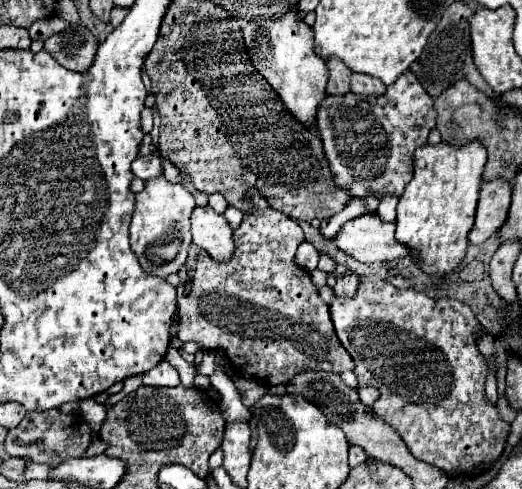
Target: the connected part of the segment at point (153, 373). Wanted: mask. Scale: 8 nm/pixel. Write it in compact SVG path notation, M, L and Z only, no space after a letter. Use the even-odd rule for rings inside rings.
M162 360L152 370L148 370L142 376L142 380L146 386L178 386L180 384L180 376L168 360Z

